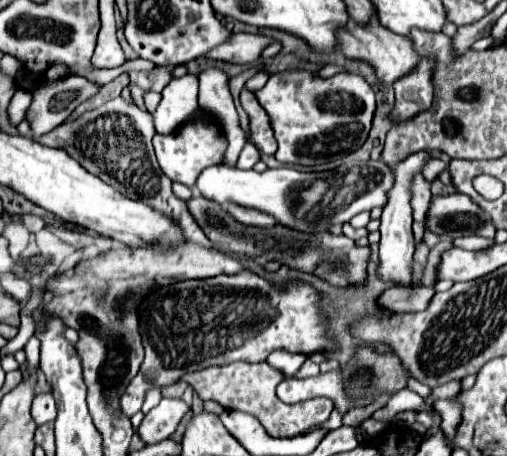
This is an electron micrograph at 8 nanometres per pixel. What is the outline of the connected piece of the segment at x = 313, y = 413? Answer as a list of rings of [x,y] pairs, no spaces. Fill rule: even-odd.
[[[234,362],[226,366],[210,366],[198,372],[184,374],[182,380],[188,382],[203,401],[213,400],[222,404],[224,408],[250,410],[250,414],[256,416],[260,424],[266,426],[266,432],[274,438],[296,436],[302,430],[328,420],[334,408],[328,398],[312,398],[302,404],[284,404],[276,396],[276,386],[282,382],[282,372],[270,368],[266,362],[260,364]]]

